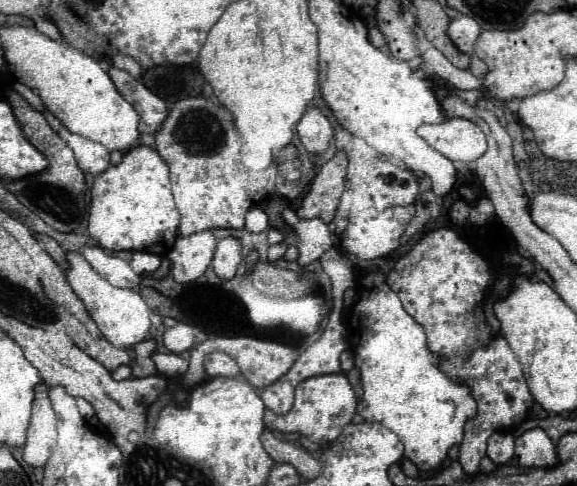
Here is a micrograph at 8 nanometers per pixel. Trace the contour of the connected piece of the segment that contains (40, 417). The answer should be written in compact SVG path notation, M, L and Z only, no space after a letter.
M44 382L34 386L32 420L28 426L28 440L24 444L24 462L30 466L44 466L56 446L56 412L48 400L48 388Z

